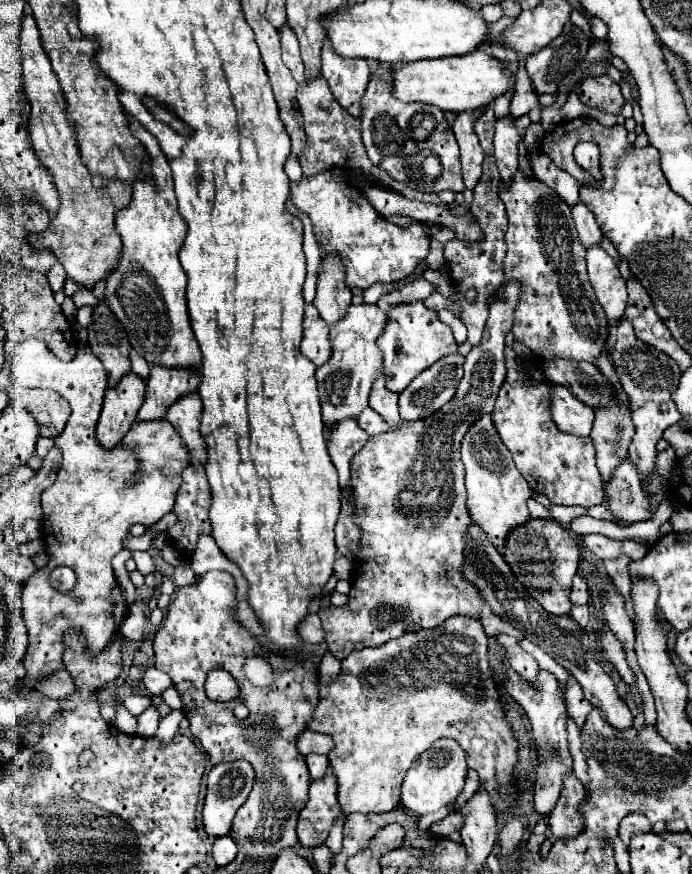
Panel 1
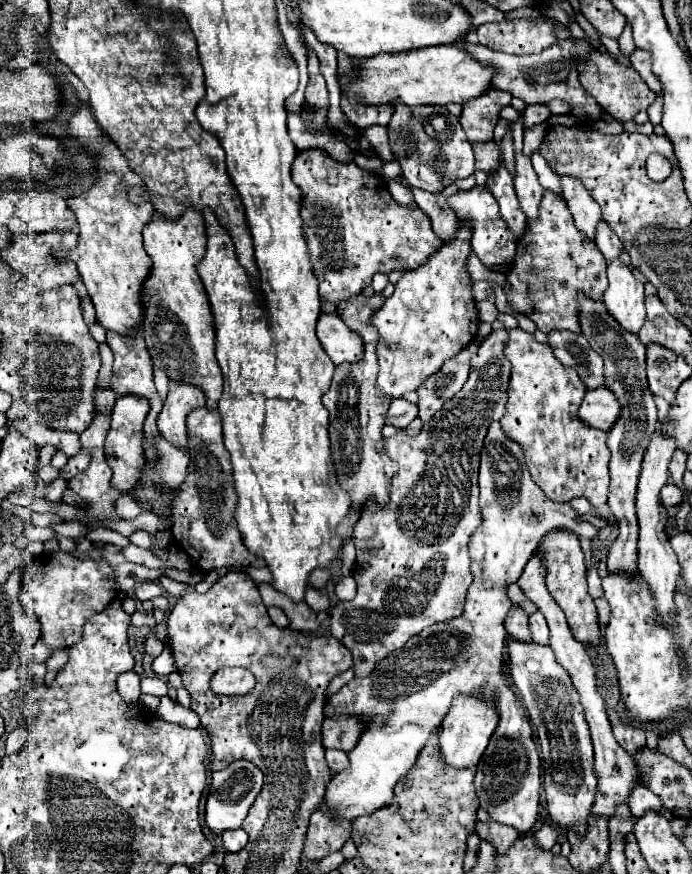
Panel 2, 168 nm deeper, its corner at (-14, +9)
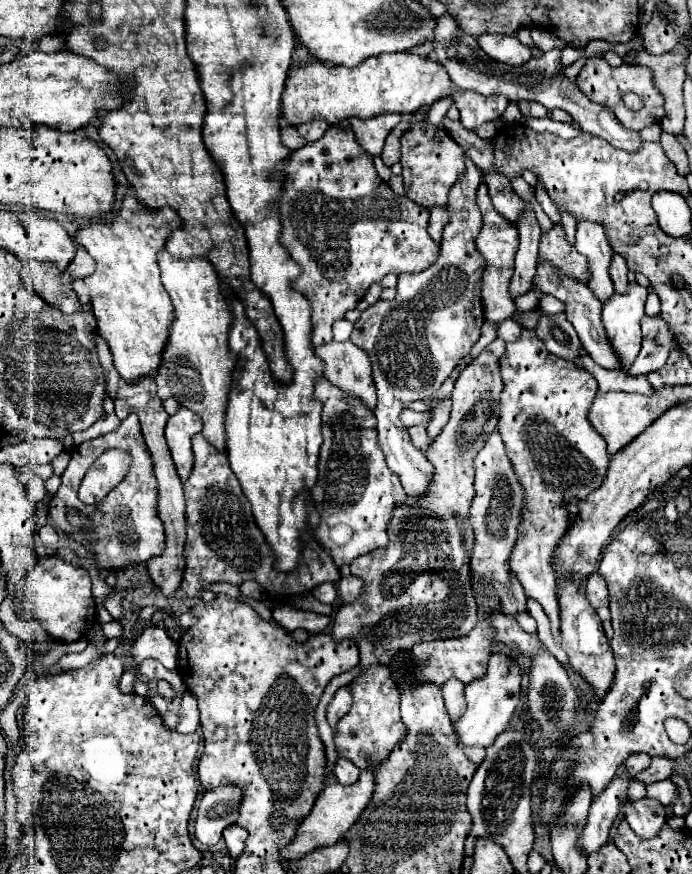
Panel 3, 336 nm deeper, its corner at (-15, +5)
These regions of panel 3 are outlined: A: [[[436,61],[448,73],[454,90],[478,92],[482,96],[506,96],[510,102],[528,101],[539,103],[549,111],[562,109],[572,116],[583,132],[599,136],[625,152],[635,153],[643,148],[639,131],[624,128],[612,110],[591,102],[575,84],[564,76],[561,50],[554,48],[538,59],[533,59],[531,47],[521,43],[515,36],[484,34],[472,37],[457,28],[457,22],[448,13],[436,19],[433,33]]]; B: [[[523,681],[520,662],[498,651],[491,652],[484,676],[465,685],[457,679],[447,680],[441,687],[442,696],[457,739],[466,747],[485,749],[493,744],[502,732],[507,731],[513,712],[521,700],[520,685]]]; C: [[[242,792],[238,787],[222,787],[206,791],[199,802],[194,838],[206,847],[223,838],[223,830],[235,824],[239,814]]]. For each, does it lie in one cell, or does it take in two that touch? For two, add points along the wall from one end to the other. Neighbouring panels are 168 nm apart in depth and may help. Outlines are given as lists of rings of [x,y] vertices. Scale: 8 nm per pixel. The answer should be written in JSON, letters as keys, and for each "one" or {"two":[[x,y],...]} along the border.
{"A":{"two":[[477,37],[479,47],[496,61],[518,66],[532,59]]},"B":{"two":[[465,685],[464,699],[466,706],[461,716],[453,723]]},"C":"one"}

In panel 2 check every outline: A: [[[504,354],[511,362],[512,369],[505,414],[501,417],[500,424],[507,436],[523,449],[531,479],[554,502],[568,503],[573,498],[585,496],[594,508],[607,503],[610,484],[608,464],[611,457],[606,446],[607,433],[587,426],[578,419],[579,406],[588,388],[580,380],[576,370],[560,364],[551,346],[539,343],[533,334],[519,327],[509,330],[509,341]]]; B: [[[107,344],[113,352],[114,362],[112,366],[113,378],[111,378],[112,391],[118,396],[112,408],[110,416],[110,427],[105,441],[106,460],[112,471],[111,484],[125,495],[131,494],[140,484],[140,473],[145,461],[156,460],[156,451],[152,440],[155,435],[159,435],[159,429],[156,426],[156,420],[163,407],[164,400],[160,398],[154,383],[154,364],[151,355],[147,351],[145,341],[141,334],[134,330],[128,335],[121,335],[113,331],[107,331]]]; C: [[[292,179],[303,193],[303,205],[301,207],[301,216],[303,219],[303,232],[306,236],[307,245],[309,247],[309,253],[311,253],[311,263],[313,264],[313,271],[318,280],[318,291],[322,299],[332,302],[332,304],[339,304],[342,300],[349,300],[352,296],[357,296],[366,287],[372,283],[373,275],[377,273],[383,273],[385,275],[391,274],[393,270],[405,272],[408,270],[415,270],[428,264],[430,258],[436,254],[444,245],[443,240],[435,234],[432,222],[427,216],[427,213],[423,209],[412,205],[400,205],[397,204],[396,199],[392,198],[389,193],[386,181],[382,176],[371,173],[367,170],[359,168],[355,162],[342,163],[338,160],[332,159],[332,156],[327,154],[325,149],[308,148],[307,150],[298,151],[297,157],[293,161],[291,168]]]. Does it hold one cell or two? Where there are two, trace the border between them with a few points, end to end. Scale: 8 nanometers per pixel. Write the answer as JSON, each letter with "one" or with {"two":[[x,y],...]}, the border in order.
{"A":"one","B":{"two":[[118,396],[136,394],[148,401],[149,412],[143,421],[146,460]]},"C":"one"}

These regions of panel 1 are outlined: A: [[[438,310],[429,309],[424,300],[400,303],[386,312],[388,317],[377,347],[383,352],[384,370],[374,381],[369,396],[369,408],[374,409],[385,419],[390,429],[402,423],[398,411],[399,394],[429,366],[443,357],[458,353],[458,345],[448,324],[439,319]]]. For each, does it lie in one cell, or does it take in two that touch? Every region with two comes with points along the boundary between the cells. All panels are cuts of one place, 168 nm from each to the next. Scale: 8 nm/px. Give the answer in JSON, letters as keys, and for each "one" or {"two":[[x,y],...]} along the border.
{"A":{"two":[[383,373],[384,386],[398,394]]}}

